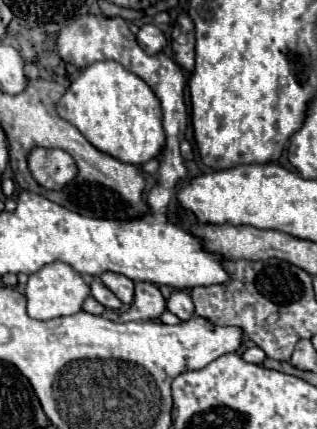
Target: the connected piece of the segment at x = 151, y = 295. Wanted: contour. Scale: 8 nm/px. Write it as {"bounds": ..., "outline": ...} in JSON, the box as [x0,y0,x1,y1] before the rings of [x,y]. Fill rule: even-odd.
{"bounds":[119,282,165,322],"outline":[[[139,282],[135,284],[139,290],[135,290],[135,298],[127,312],[119,316],[121,322],[127,320],[155,320],[165,310],[165,298],[159,292],[159,288],[151,282]]]}

